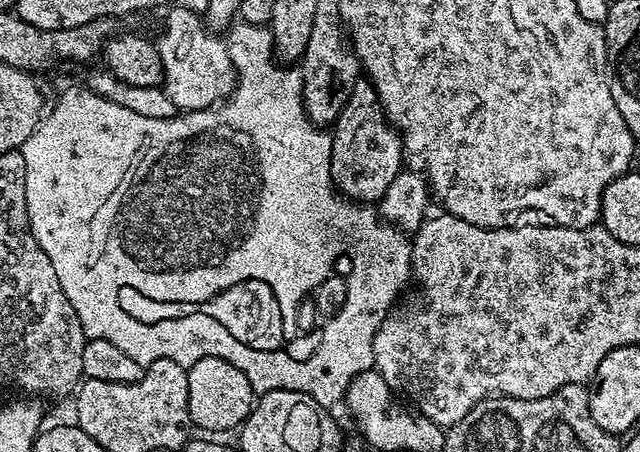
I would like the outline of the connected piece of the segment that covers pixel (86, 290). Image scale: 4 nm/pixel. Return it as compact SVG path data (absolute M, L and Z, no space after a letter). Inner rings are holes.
M239 20L228 30L228 48L236 70L233 94L219 104L209 105L207 109L192 109L168 119L147 119L145 115L136 115L136 111L128 111L128 107L120 107L120 103L112 103L85 87L64 90L58 97L58 106L55 109L53 106L43 116L36 131L28 135L20 150L26 168L30 230L36 243L40 243L44 255L52 259L56 279L60 279L60 287L64 287L64 295L68 295L68 303L72 303L87 339L108 339L108 343L116 343L120 351L125 351L144 367L160 359L172 359L189 367L205 356L219 356L244 371L255 394L271 393L277 389L300 391L304 395L312 395L316 403L334 407L337 401L341 402L345 398L352 379L373 366L372 343L376 339L376 331L388 315L388 309L382 305L389 303L389 291L370 289L366 277L372 276L374 269L382 269L378 277L386 281L388 288L402 289L406 284L409 286L412 281L412 241L398 226L380 219L377 208L366 203L357 205L335 189L330 174L332 136L325 128L314 125L308 119L302 102L301 72L294 67L283 67L275 60L274 36L269 28L265 25L249 25ZM342 249L350 249L350 253L358 257L358 261L354 261L354 278L357 282L348 286L348 307L342 308L342 317L338 317L338 321L326 329L326 341L322 341L318 357L314 357L314 361L306 361L306 365L294 365L294 361L290 361L290 357L278 349L278 337L282 337L282 301L305 302L317 285L325 286L332 271L332 263L338 261Z

